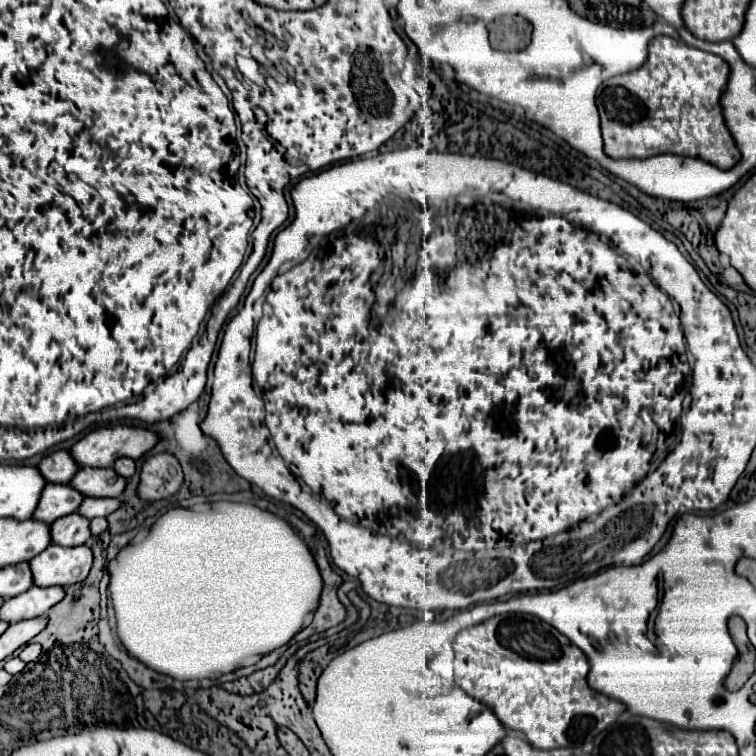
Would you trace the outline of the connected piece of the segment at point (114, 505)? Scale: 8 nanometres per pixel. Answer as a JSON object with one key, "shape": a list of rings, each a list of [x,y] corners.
{"shape":[[[83,498],[81,508],[77,508],[75,512],[85,516],[85,518],[95,518],[95,516],[105,516],[111,514],[113,510],[117,510],[121,504],[119,498]]]}

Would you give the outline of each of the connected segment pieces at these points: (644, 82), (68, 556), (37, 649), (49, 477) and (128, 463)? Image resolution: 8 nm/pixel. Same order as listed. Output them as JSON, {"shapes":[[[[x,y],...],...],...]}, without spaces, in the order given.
{"shapes":[[[[657,36],[649,42],[645,64],[633,72],[605,80],[597,90],[597,108],[601,116],[601,134],[605,154],[611,158],[649,158],[655,154],[679,154],[701,158],[721,170],[733,168],[741,154],[725,126],[721,114],[721,92],[729,78],[729,66],[715,54],[687,46],[669,36]]],[[[51,544],[29,562],[29,568],[33,568],[35,586],[67,588],[87,578],[91,570],[91,562],[93,562],[93,554],[85,544],[75,548]]],[[[27,644],[27,646],[19,652],[19,658],[21,658],[23,662],[35,662],[39,656],[41,656],[41,646],[39,646],[39,644]]],[[[57,450],[45,456],[37,466],[37,470],[49,484],[67,484],[77,472],[77,464],[73,462],[67,450]]],[[[117,458],[113,470],[123,478],[131,478],[135,474],[135,462],[131,458]]]]}

